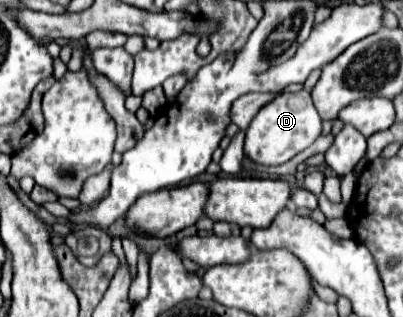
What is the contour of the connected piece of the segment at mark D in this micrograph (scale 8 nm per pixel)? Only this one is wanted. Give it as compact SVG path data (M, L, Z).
M304 89L300 93L282 93L268 101L252 119L246 131L244 155L260 165L282 165L294 155L310 147L322 135L322 119L314 109L310 93Z

